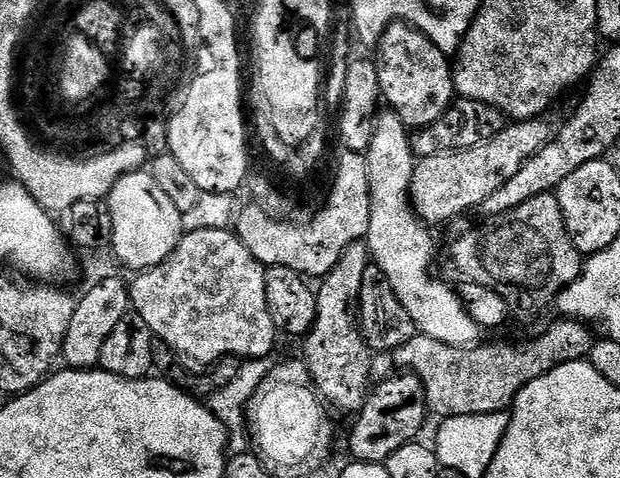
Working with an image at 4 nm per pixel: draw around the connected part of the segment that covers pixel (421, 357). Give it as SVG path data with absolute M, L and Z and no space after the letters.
M562 318L557 320L546 331L543 332L539 338L530 338L527 342L494 342L491 346L487 344L475 344L472 346L453 346L452 344L444 344L440 340L432 340L432 336L427 334L415 334L412 340L408 340L408 344L404 344L400 348L392 351L392 358L394 362L406 372L413 372L420 380L420 384L424 384L424 396L426 397L426 408L431 415L438 414L439 419L451 418L452 416L476 416L477 414L501 414L511 409L514 398L521 392L528 384L532 384L532 380L540 380L540 376L544 376L548 372L552 372L558 366L563 366L569 362L583 361L589 355L590 349L594 347L596 341L595 335L590 335L591 327L585 322L580 322L572 318Z

